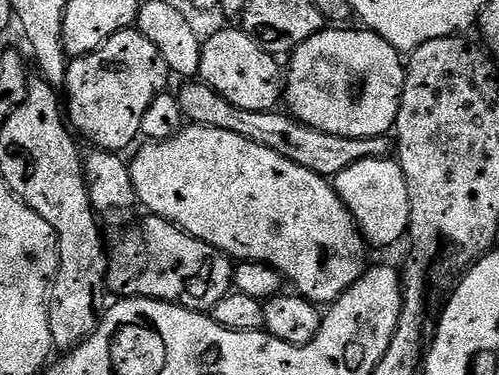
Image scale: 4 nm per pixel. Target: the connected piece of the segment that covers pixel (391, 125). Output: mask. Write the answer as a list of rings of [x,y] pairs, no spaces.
[[[329,26],[316,32],[288,57],[287,83],[283,88],[283,100],[294,120],[327,134],[339,134],[347,138],[384,136],[394,131],[397,111],[401,105],[401,91],[405,85],[405,69],[402,53],[389,45],[374,32],[352,32],[349,26]]]

